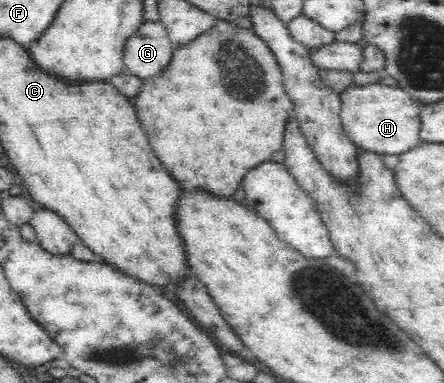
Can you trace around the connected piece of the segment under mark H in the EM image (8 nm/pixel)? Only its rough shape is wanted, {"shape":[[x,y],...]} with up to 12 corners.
{"shape":[[381,83],[348,86],[343,130],[363,152],[421,143],[421,103]]}

